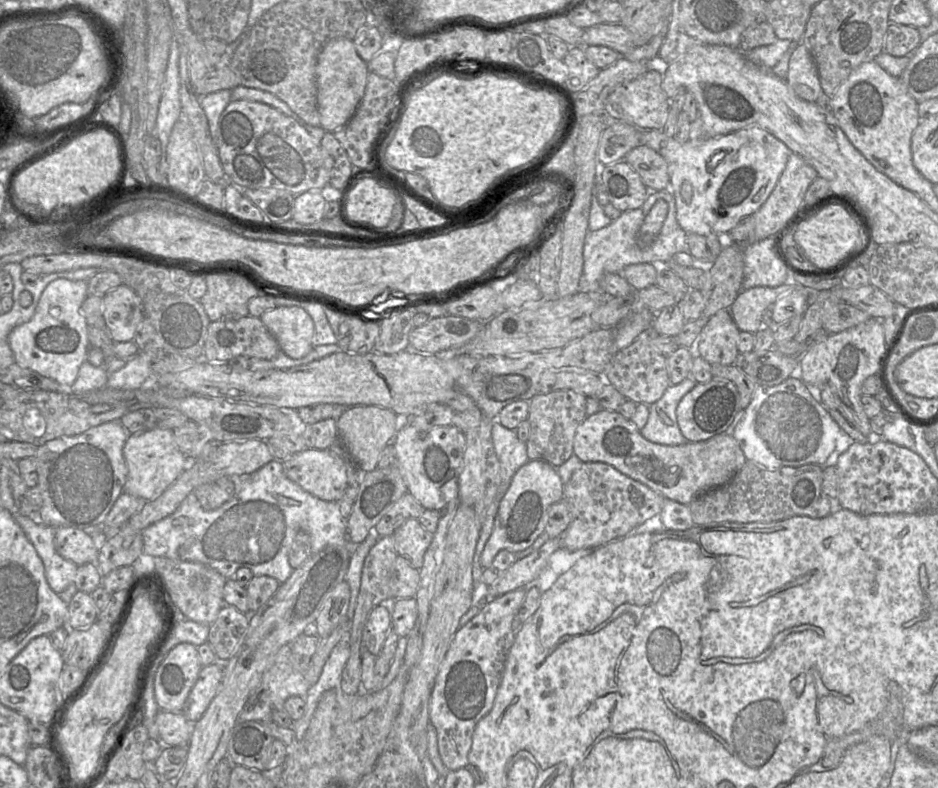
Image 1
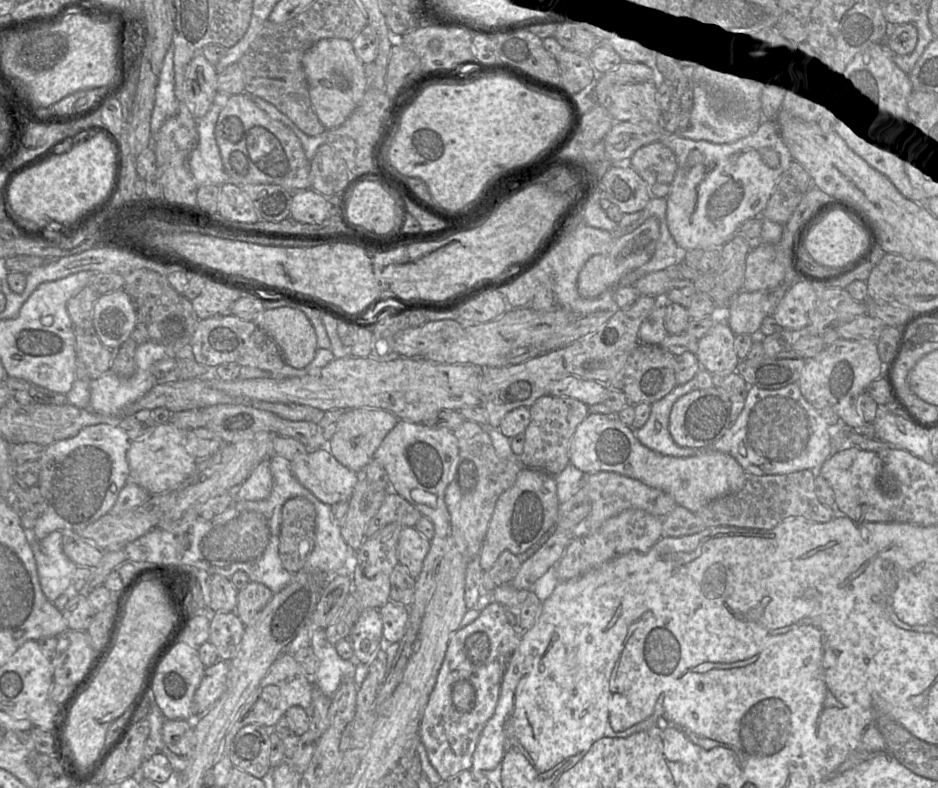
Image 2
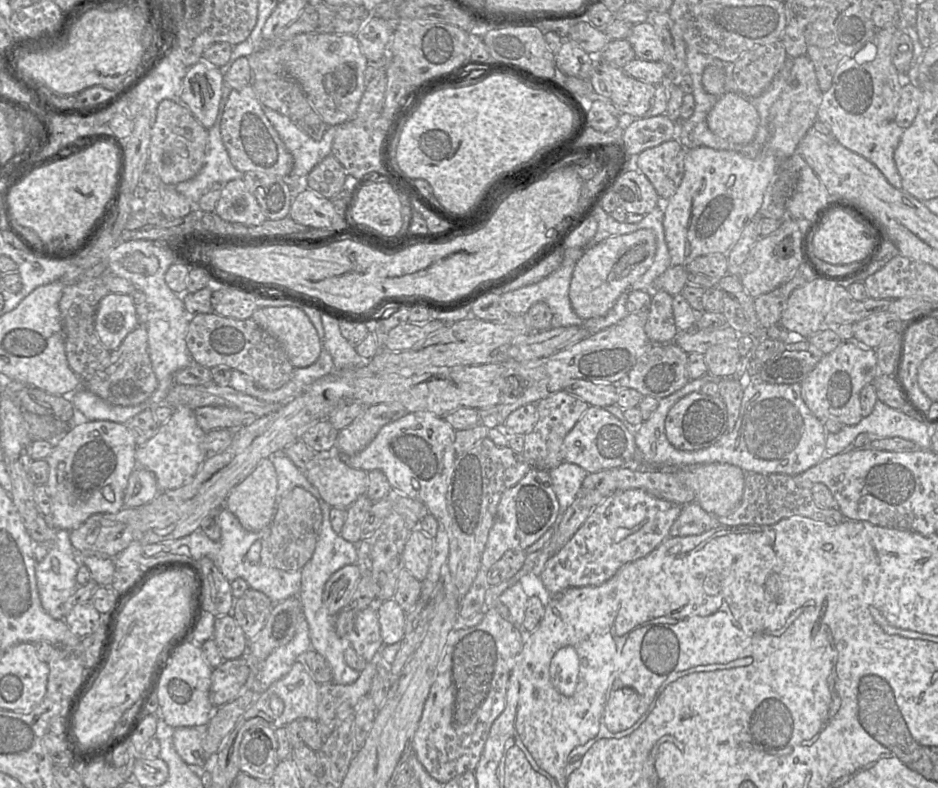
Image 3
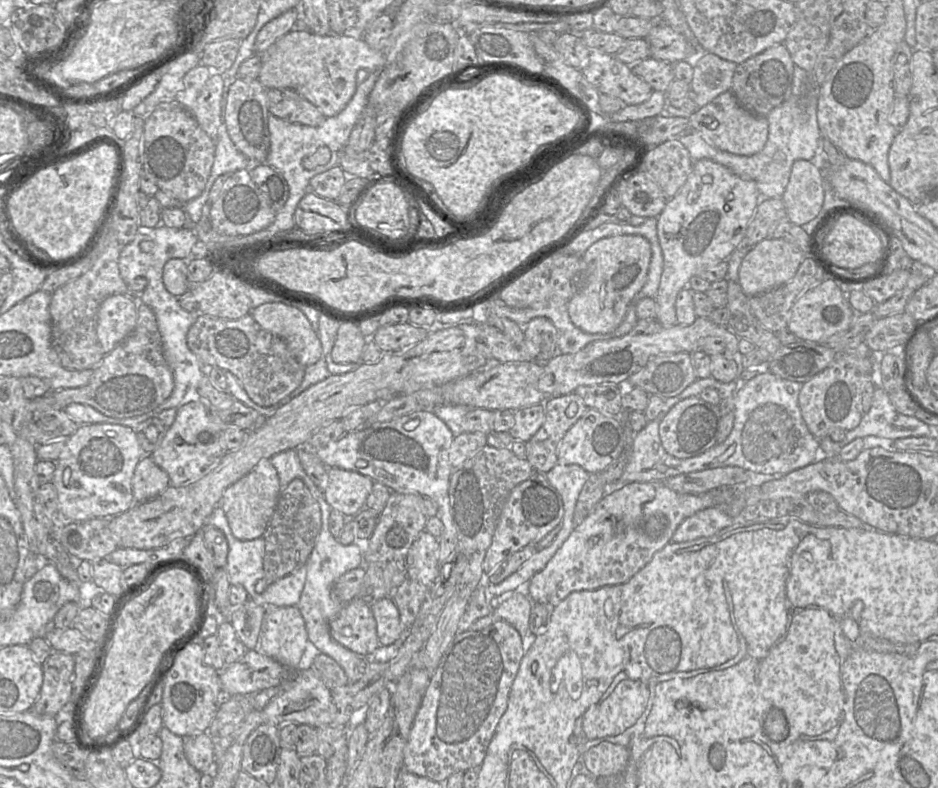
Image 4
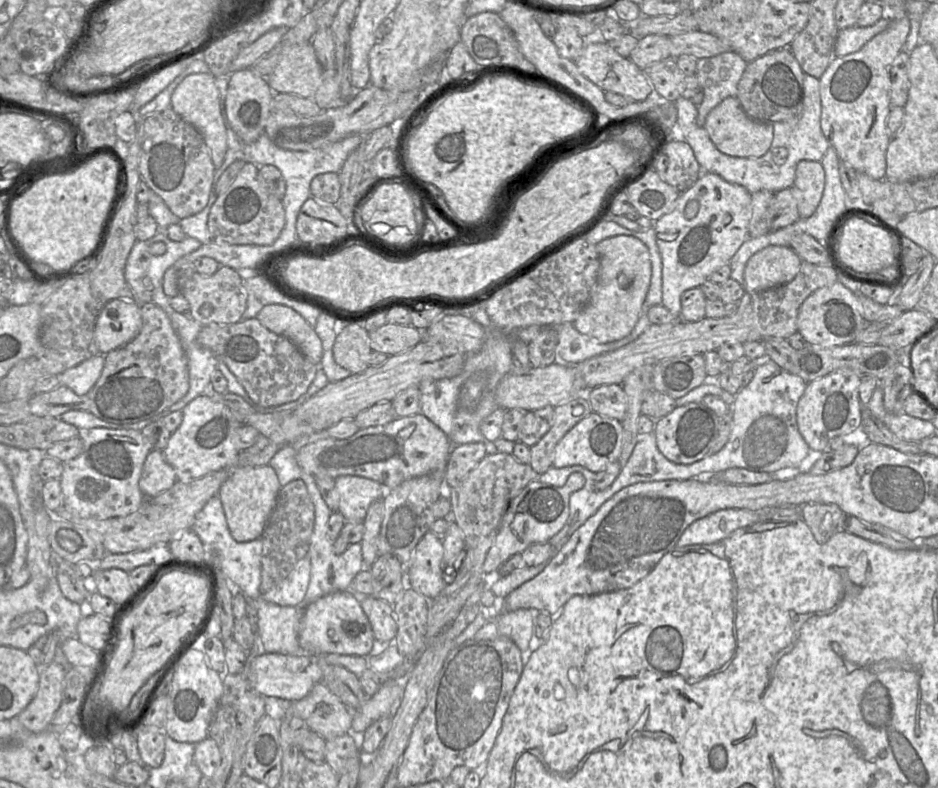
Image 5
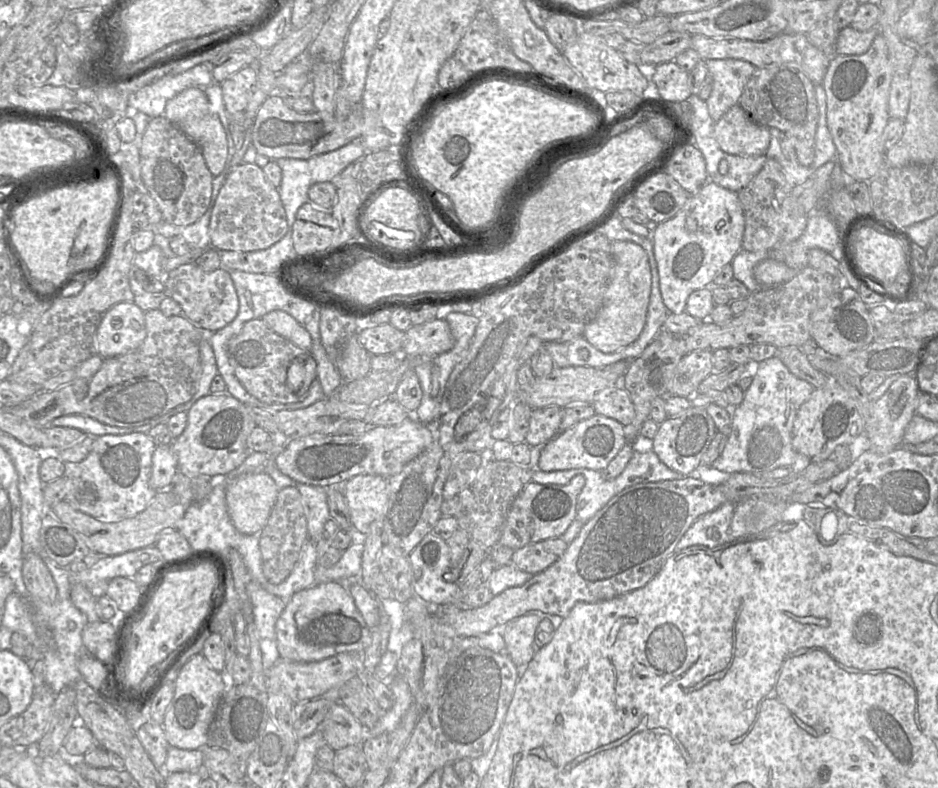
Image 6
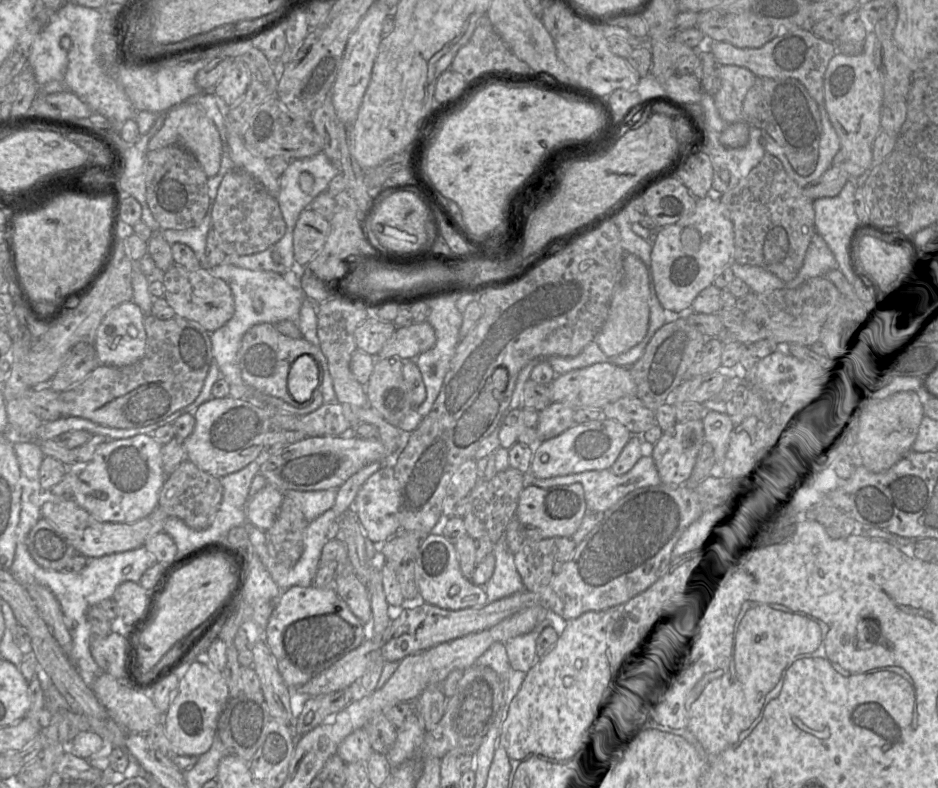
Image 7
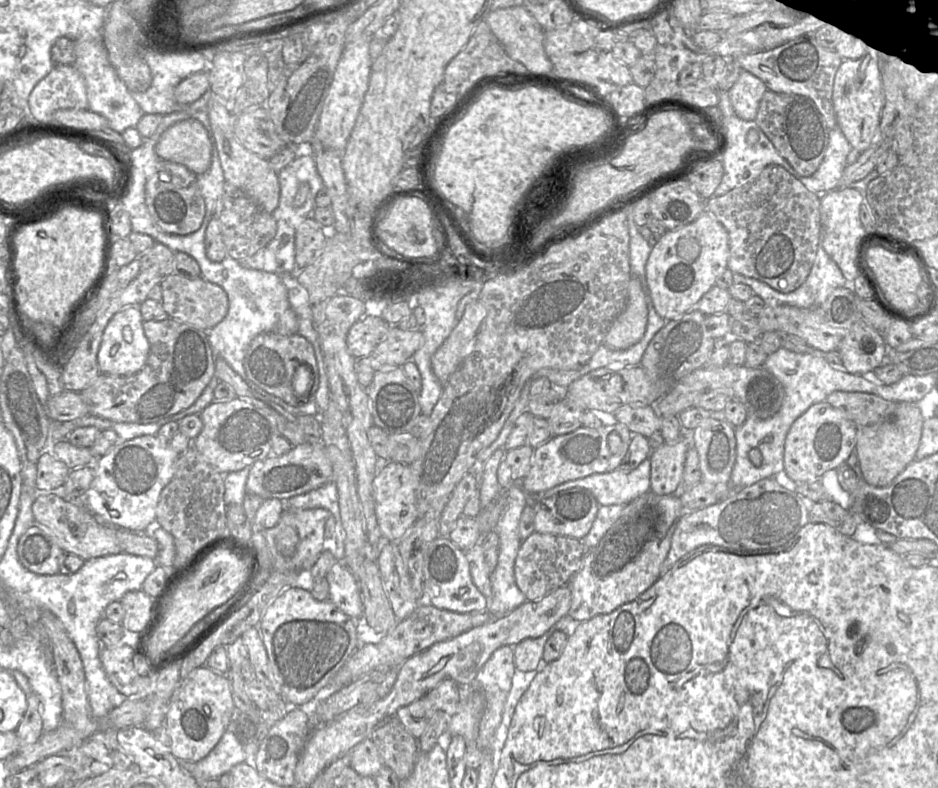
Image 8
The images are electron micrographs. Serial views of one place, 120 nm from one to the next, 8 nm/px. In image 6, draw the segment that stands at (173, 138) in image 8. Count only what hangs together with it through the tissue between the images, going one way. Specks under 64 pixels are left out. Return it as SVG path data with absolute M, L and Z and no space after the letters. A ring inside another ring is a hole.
M188 88L182 91L167 102L163 115L201 148L207 167L214 177L222 173L228 154L228 142L219 117L209 108L204 89Z

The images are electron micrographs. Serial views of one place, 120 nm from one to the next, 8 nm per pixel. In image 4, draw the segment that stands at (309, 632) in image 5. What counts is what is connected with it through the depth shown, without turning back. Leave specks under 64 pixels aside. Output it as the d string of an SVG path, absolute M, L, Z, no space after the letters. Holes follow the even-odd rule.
M354 598L345 603L330 622L332 638L348 650L366 656L380 645L370 605Z

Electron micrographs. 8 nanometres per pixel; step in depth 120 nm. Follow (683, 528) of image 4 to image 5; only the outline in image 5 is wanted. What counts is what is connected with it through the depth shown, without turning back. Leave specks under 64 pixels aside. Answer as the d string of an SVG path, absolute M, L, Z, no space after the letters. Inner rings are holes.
M722 509L689 525L678 540L677 547L714 544L727 538L737 529L756 523L759 523L757 511Z

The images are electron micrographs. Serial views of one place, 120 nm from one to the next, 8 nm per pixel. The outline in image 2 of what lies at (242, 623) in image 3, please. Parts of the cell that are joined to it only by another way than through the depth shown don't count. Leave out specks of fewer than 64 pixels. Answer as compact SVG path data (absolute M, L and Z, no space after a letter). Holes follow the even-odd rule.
M250 581L238 592L237 605L234 611L245 627L251 623L271 600L273 592L264 584Z

